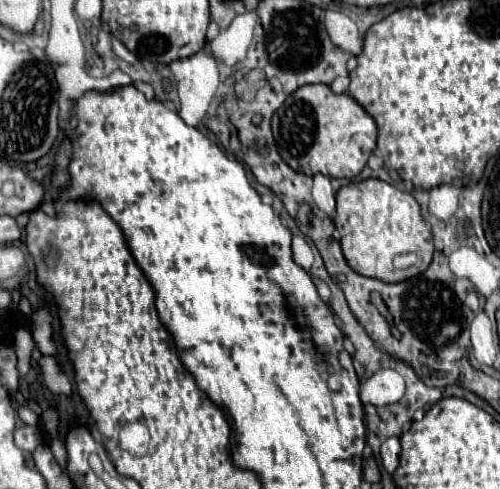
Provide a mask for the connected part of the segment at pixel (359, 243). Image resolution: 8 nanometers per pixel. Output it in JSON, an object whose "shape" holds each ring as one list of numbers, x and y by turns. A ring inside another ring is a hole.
{"shape":[[366,179,342,187,336,195,338,217,334,220,336,229,342,235,340,245,346,263,360,275,380,279,384,283,400,283,416,277,428,269,434,255,432,233,420,215,416,199,380,179],[402,253,414,253,418,261,408,269,396,269,394,257]]}

